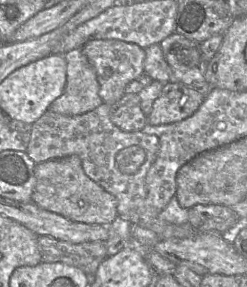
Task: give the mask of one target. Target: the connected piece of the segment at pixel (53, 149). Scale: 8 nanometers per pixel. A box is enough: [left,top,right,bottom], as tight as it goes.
[26,103,198,240]

